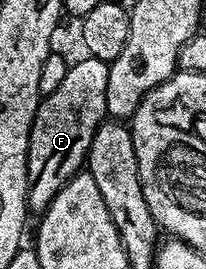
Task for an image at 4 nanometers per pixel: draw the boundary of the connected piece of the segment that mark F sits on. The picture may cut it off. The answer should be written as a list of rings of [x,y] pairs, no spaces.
[[[80,57],[76,65],[75,62],[68,64],[65,79],[57,83],[57,91],[40,100],[29,135],[27,208],[35,215],[43,214],[49,203],[53,203],[57,191],[84,168],[93,135],[107,117],[105,87],[109,87],[109,64],[96,57]]]

